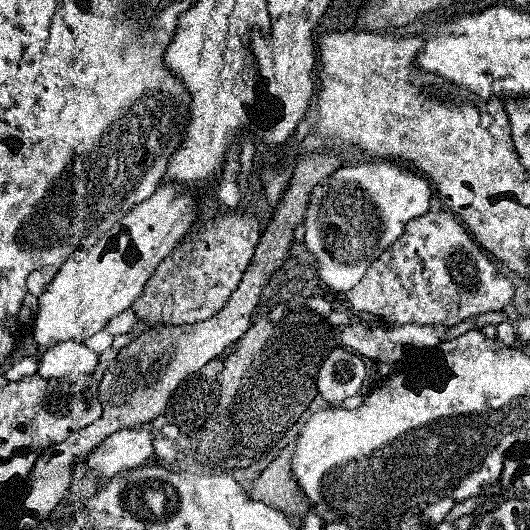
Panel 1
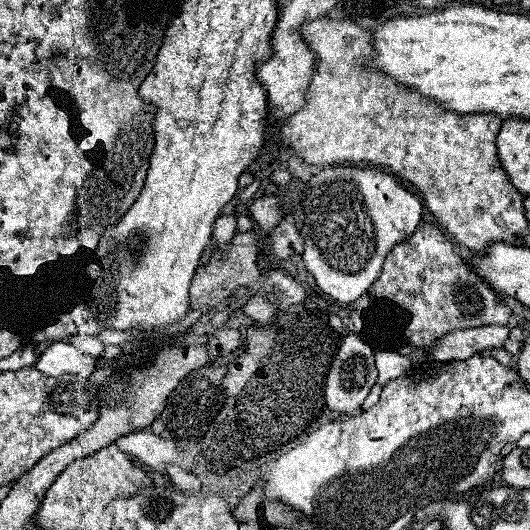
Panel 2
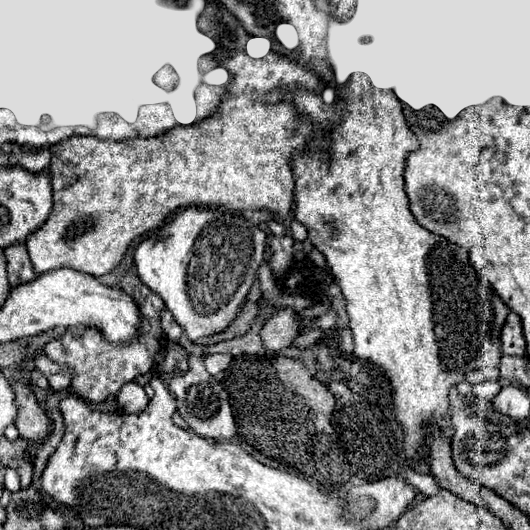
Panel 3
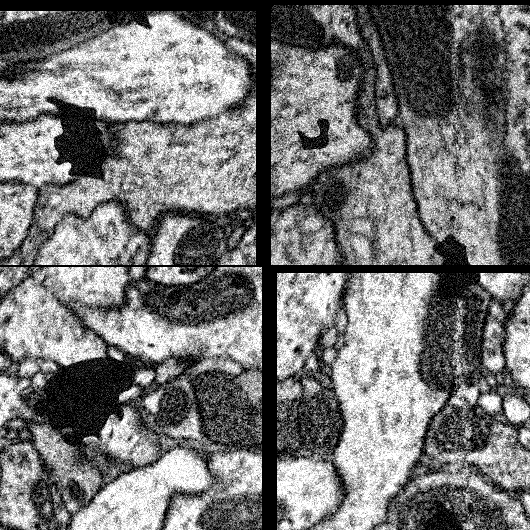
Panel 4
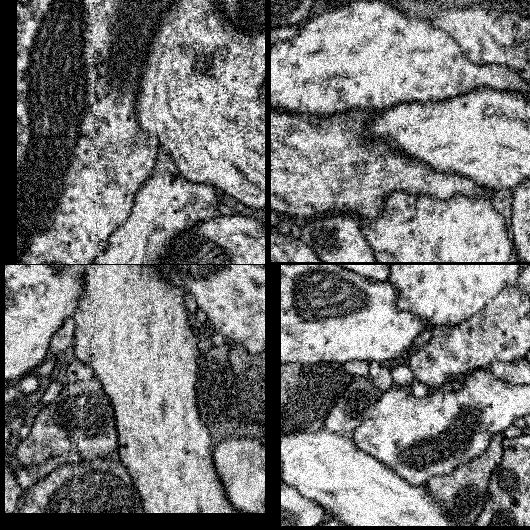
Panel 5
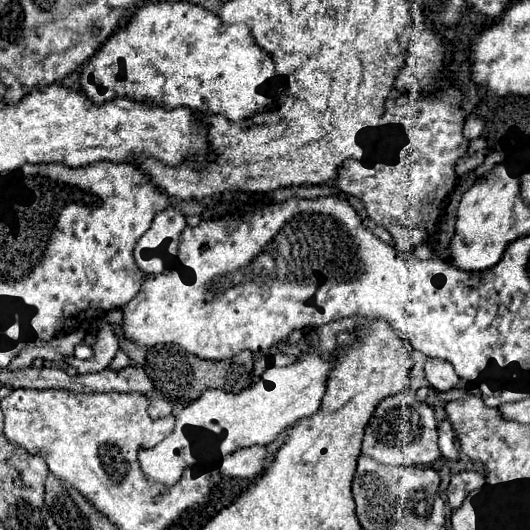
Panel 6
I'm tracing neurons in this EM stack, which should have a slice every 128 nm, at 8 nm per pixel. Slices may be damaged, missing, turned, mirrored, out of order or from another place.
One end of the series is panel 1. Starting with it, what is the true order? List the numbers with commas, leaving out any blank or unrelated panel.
1, 2, 3, 4, 5, 6

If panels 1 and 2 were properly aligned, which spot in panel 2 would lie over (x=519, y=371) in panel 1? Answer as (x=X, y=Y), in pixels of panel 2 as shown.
(x=519, y=372)

